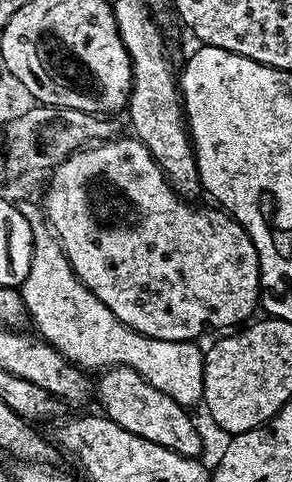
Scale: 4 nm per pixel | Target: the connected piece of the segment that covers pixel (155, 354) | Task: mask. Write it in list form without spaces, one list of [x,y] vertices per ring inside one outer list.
[[[38,220],[38,222],[32,223],[32,227],[33,255],[31,256],[31,268],[19,289],[21,299],[25,301],[28,317],[31,322],[37,325],[38,331],[36,330],[36,333],[49,345],[57,347],[63,357],[78,367],[126,366],[135,372],[139,372],[139,376],[143,376],[143,380],[155,384],[155,388],[159,388],[159,392],[167,392],[167,396],[171,396],[179,405],[186,408],[193,408],[196,402],[198,405],[205,397],[205,355],[202,347],[197,347],[196,341],[172,342],[171,340],[148,338],[139,332],[135,332],[127,324],[120,322],[115,316],[115,312],[111,312],[111,308],[107,308],[107,304],[103,304],[103,300],[99,300],[99,296],[95,296],[77,279],[77,274],[71,268],[63,248],[57,242],[57,237],[53,235],[48,223]]]

